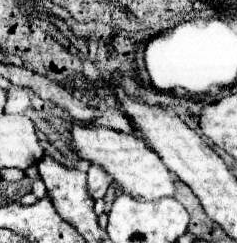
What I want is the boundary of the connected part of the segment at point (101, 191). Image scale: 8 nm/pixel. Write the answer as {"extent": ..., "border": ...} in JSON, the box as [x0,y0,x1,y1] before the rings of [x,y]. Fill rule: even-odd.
{"extent":[87,165,113,199],"border":[[[91,165],[91,167],[89,167],[89,171],[87,171],[87,175],[89,175],[89,189],[91,189],[91,197],[93,197],[93,199],[101,199],[101,197],[105,195],[107,187],[113,183],[111,175],[103,175],[103,171],[99,171],[99,167],[97,167],[97,165]]]}

